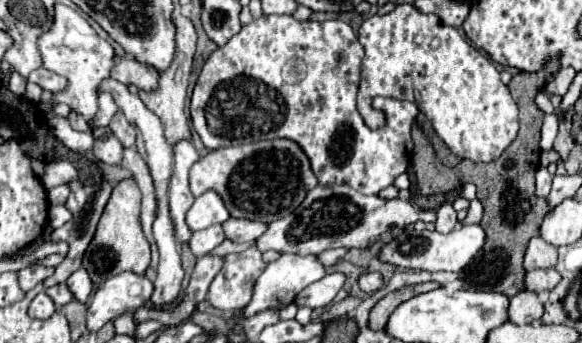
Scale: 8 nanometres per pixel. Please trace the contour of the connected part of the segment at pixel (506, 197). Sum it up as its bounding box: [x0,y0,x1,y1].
[451,56,561,298]

